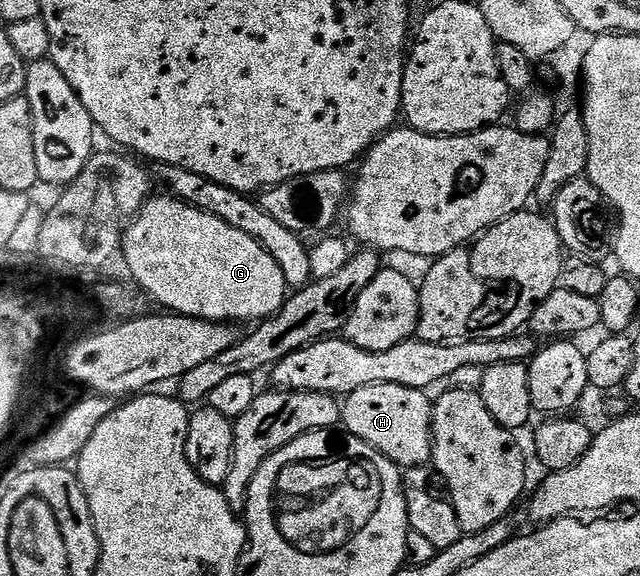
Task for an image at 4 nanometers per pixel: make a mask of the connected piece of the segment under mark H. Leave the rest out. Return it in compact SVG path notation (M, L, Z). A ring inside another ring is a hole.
M366 385L352 391L342 403L342 427L347 434L366 441L401 469L423 467L432 457L432 405L424 391L406 385Z

